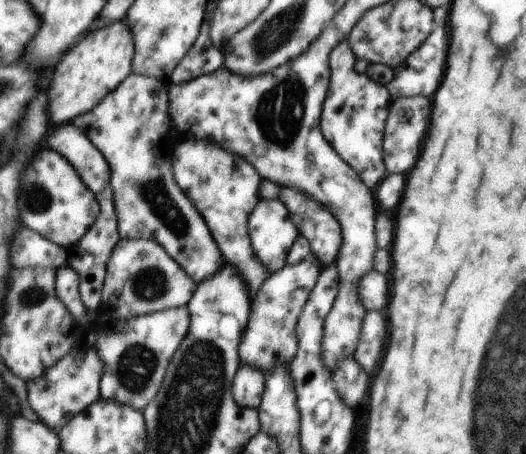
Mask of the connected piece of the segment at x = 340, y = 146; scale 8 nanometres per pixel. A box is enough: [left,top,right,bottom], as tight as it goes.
[320,39,392,189]

